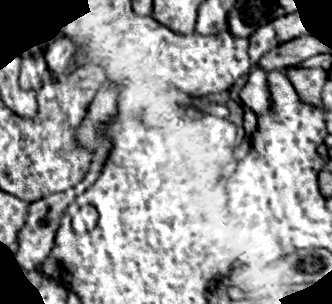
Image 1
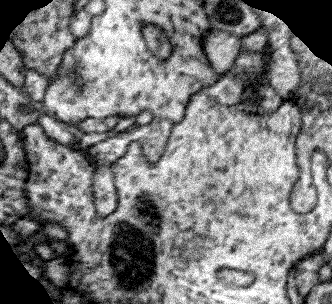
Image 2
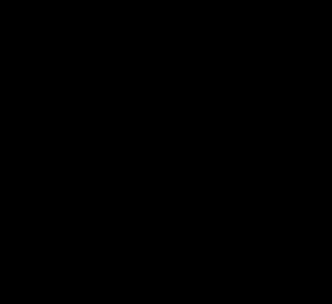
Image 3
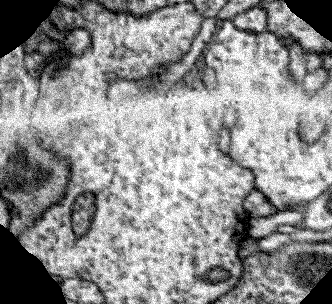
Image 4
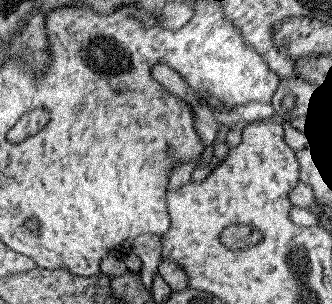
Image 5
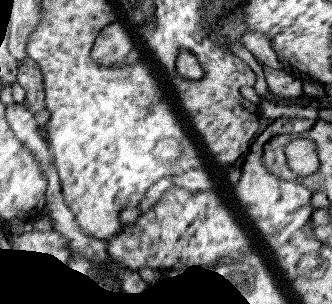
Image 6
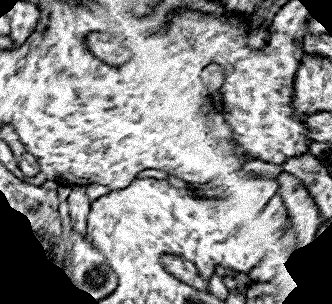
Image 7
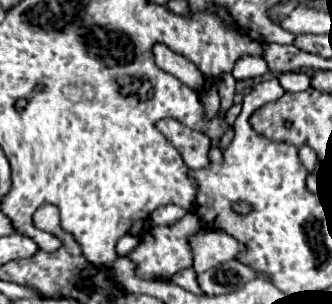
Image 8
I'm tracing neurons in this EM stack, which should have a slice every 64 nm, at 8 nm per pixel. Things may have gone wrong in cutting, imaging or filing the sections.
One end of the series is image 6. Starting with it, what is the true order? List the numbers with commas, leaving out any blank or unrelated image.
6, 8, 2, 5, 4, 7, 1

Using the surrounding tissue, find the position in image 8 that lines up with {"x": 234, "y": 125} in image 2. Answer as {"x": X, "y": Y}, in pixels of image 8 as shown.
{"x": 134, "y": 201}

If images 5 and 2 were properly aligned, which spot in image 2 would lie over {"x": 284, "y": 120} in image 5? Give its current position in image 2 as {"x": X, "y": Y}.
{"x": 36, "y": 100}

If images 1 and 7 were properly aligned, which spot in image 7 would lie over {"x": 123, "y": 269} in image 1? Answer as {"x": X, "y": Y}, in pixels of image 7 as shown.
{"x": 53, "y": 98}

